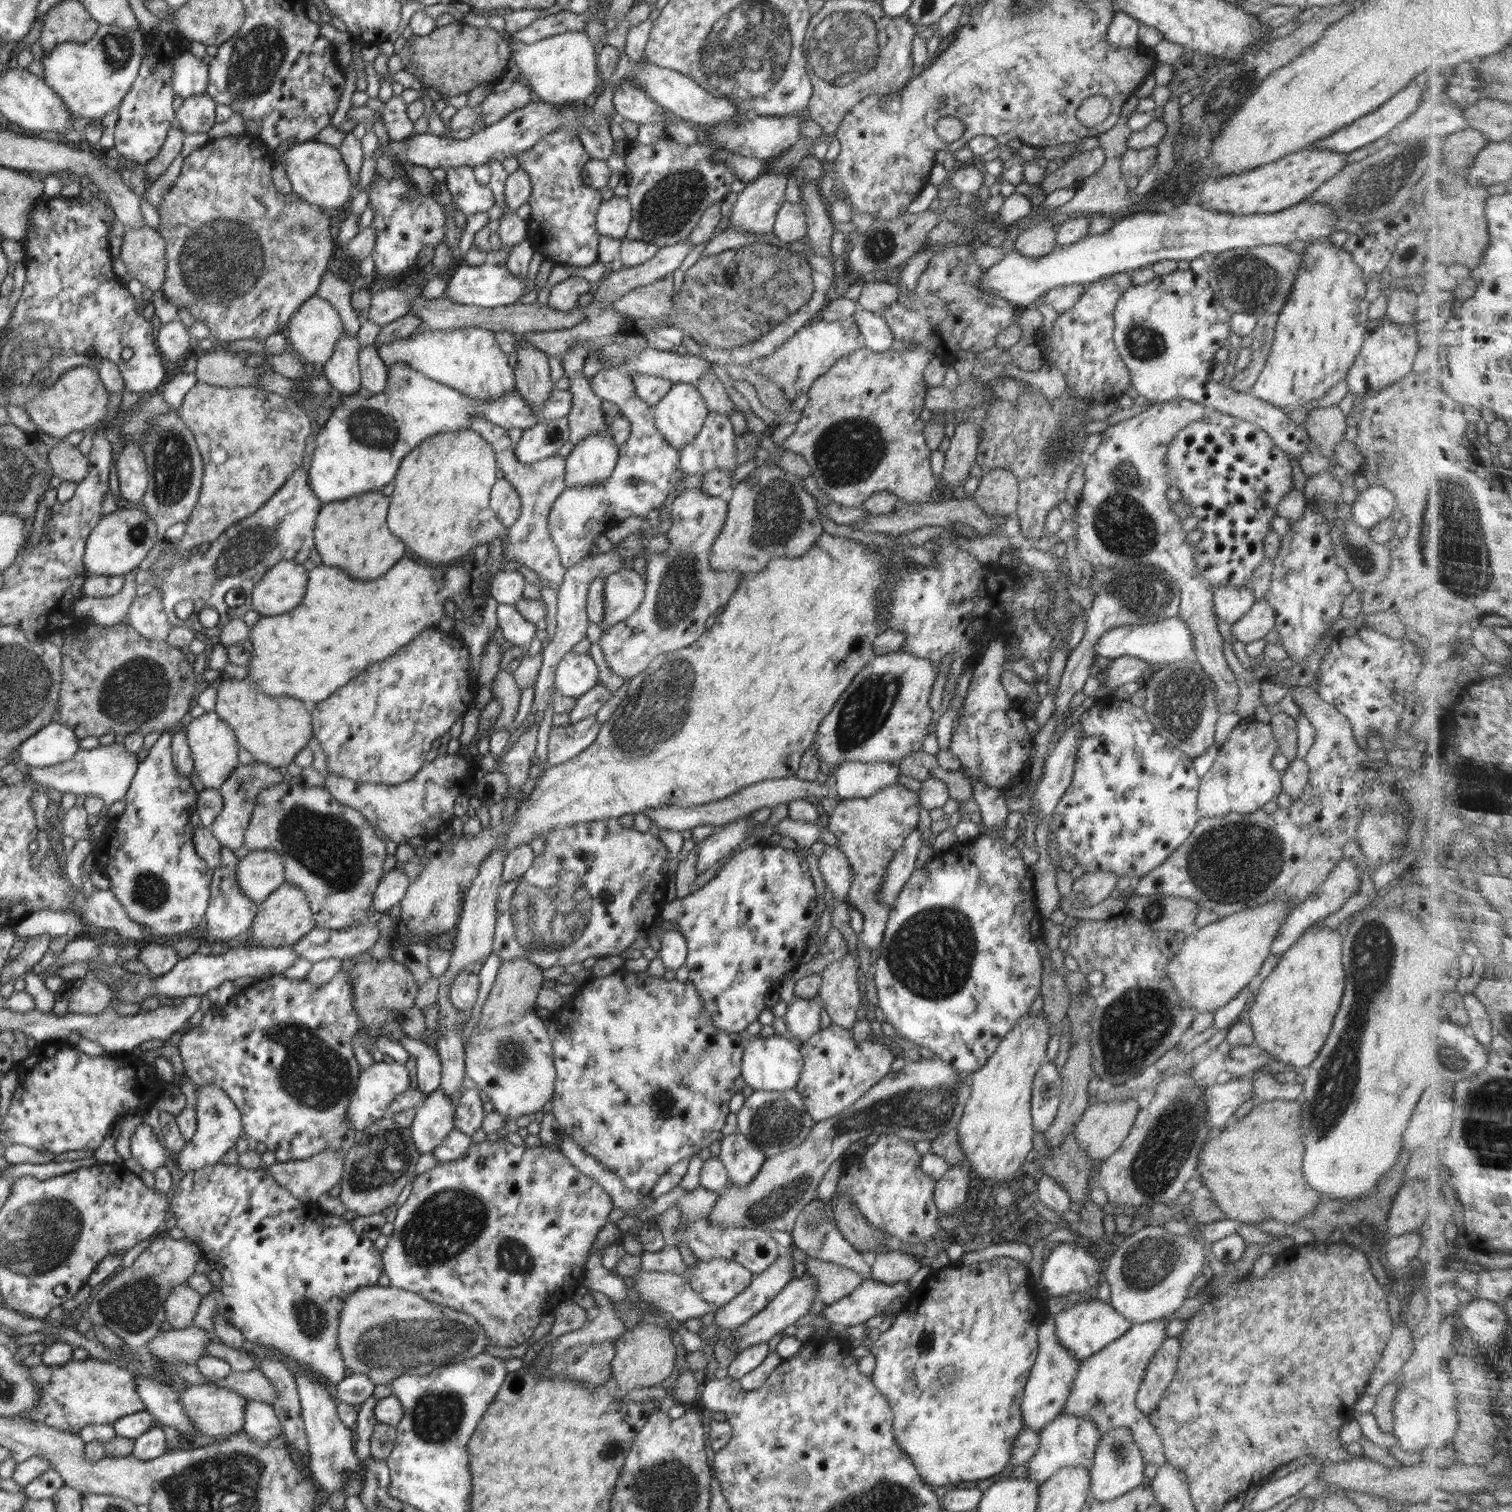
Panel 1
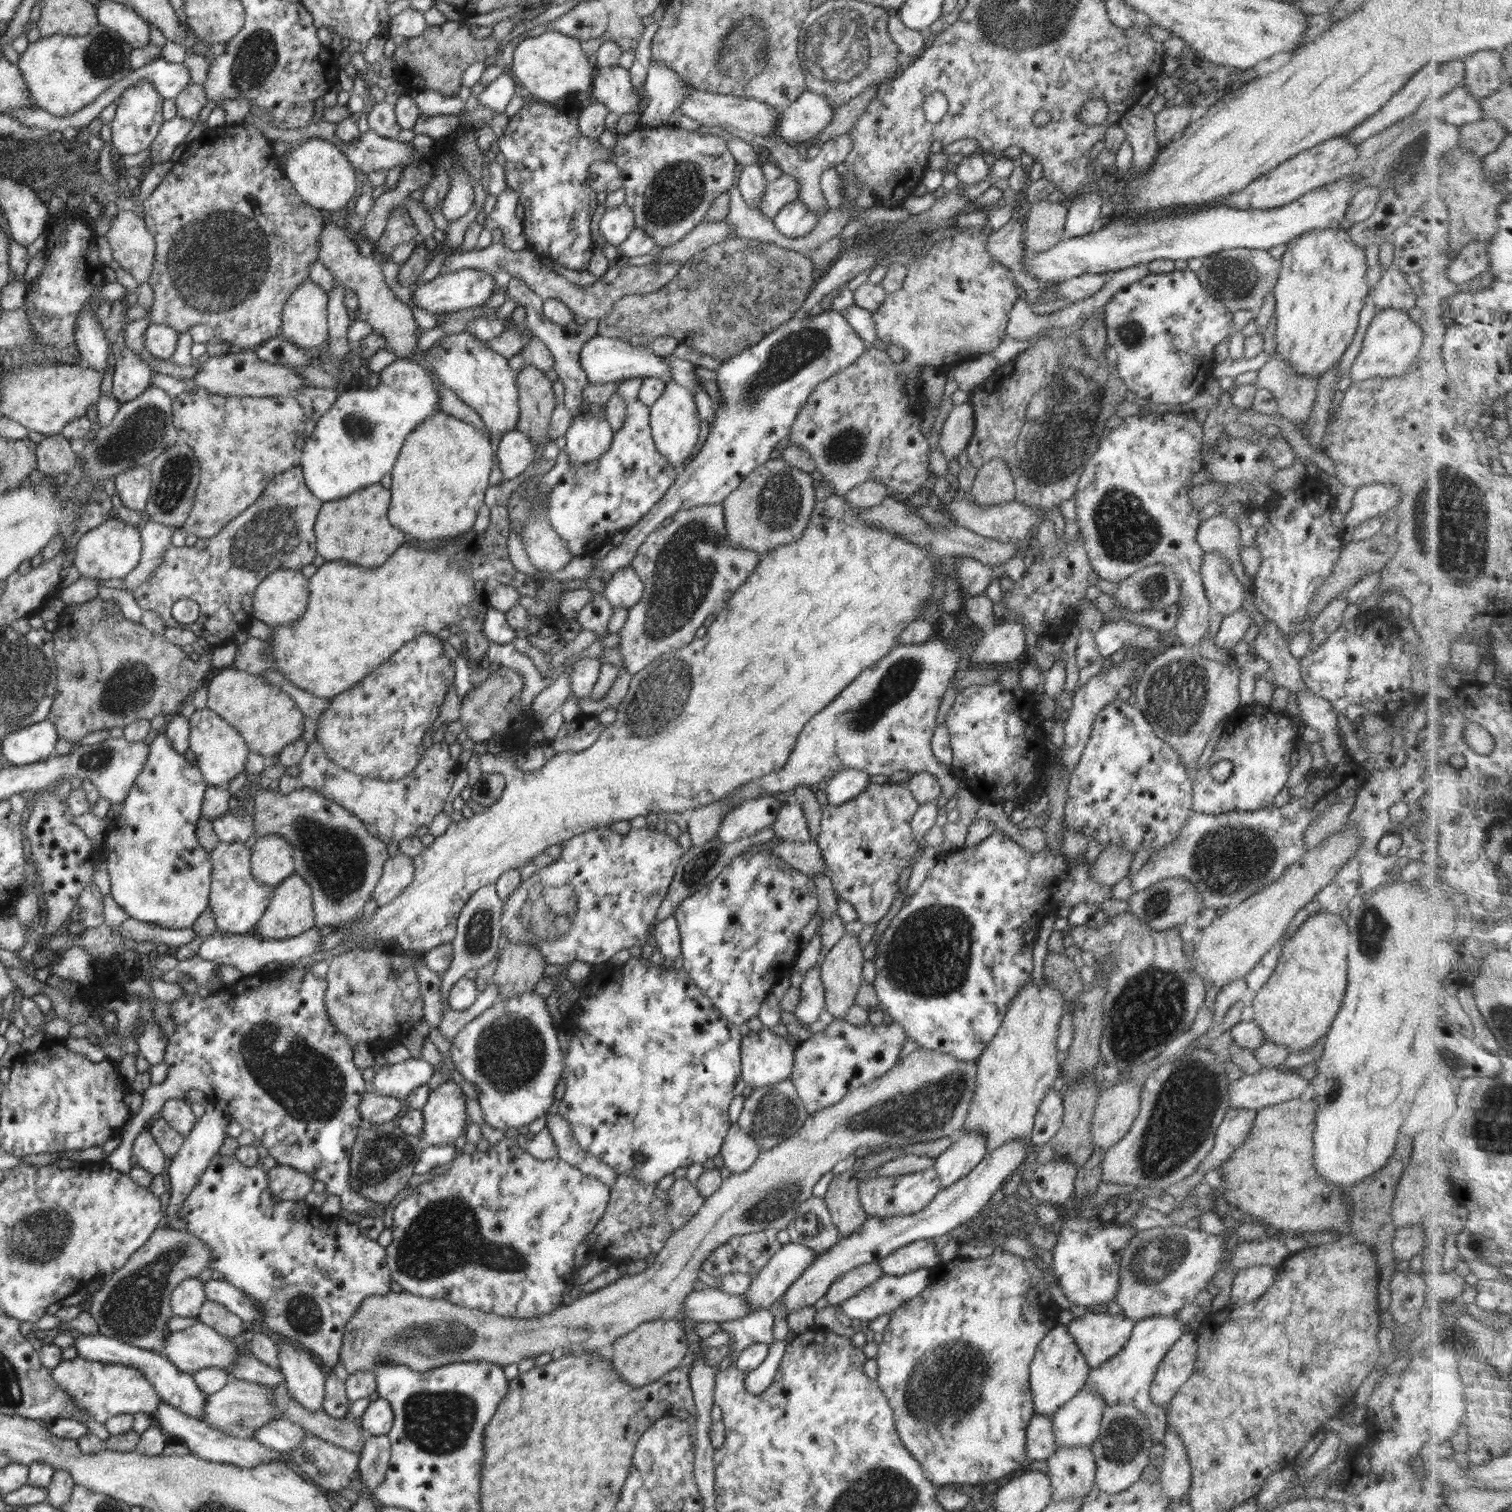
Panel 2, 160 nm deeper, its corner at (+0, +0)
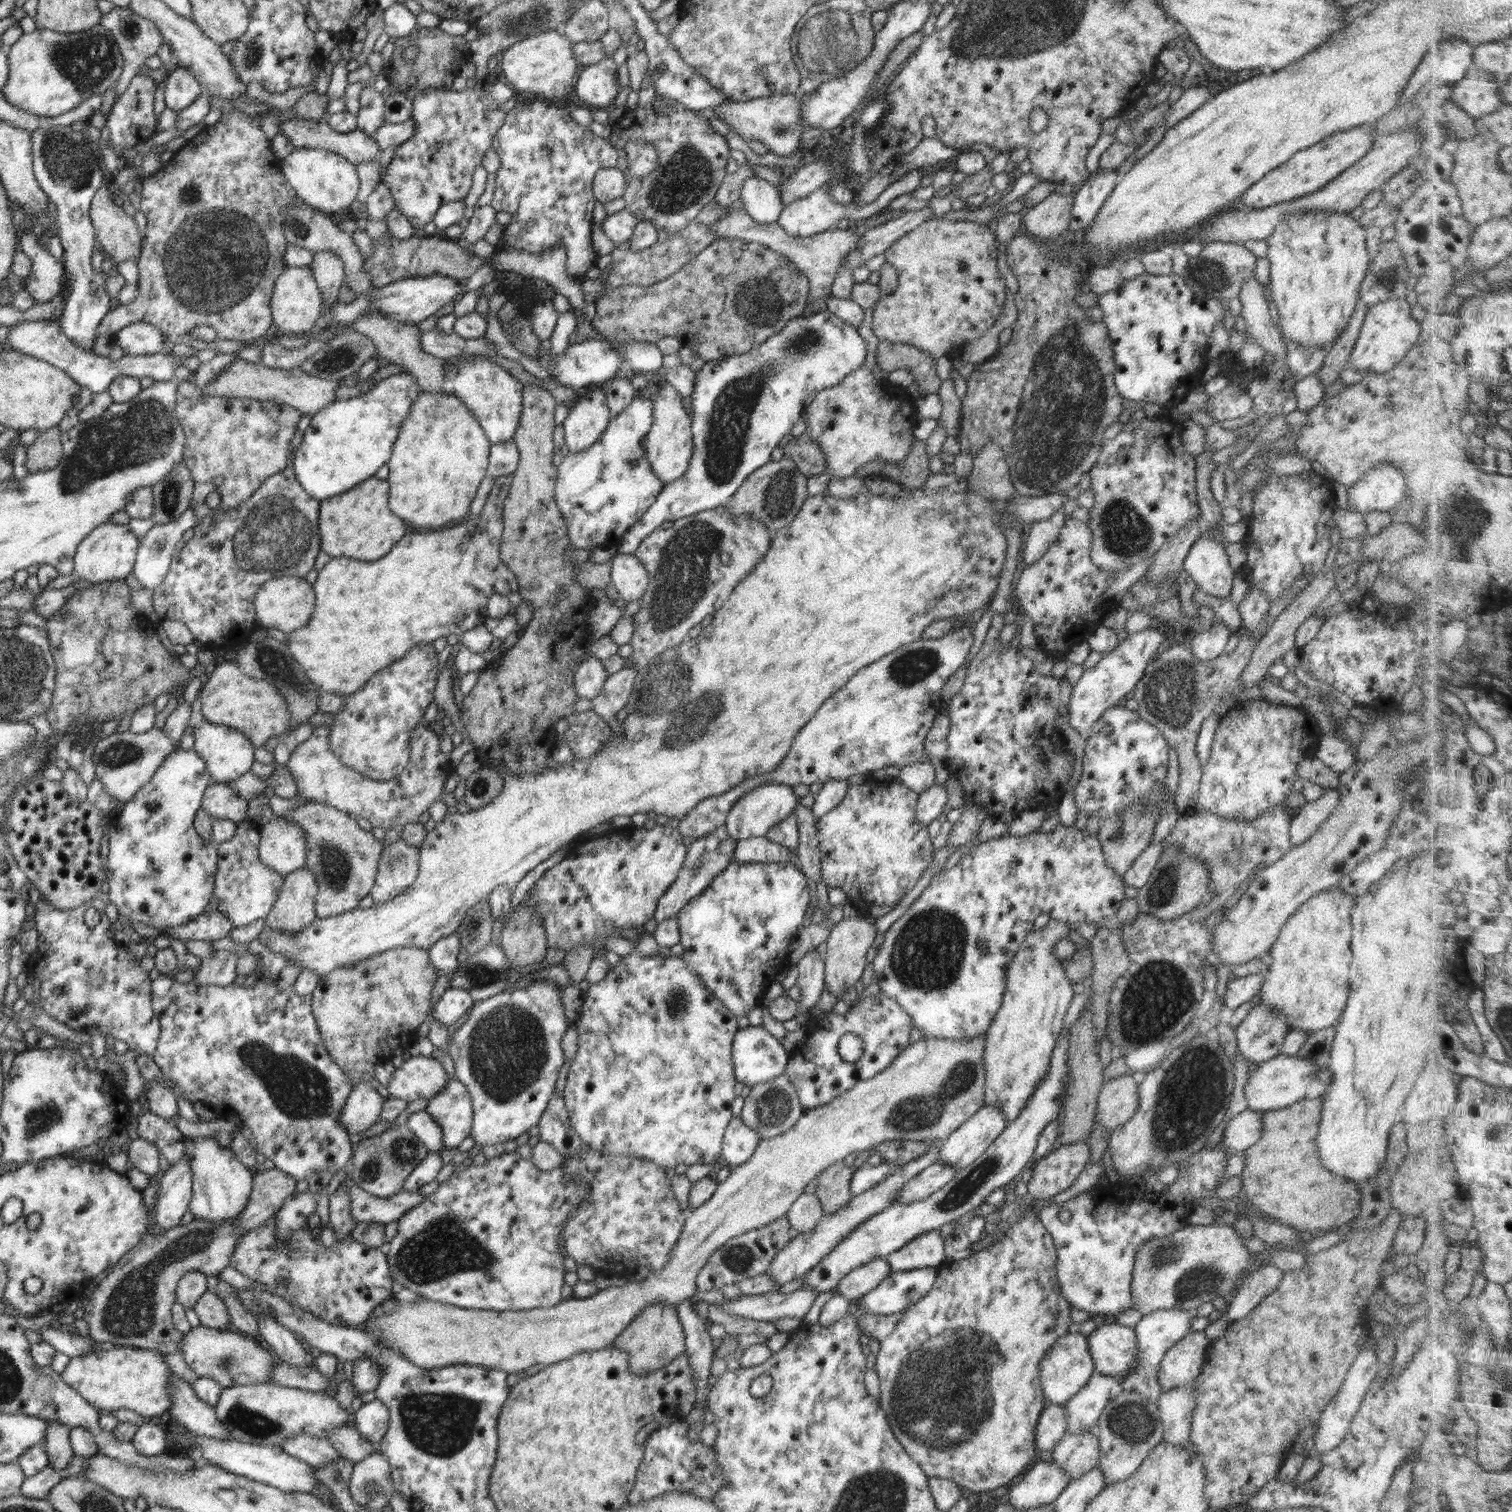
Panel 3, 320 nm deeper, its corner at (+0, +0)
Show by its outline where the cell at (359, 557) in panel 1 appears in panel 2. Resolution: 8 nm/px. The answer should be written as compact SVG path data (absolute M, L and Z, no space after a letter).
M380 483L358 489L352 495L323 502L314 528L317 554L325 561L342 560L364 568L384 564L386 558L406 540L404 532L386 520L390 503L391 492Z

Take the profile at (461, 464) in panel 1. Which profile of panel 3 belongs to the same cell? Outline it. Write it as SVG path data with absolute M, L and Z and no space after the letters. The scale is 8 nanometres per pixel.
M420 391L409 415L402 421L387 462L389 508L406 524L429 530L454 526L470 515L470 503L484 476L487 475L491 442L468 407L454 394Z

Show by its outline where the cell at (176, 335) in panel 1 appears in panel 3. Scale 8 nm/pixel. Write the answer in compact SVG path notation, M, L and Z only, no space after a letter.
M132 323L113 334L112 342L126 355L149 355L164 352L163 332L148 323Z

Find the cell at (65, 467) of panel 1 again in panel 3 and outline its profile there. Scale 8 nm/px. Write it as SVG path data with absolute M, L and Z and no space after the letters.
M59 425L39 433L39 437L26 449L25 466L29 473L56 468L63 455Z

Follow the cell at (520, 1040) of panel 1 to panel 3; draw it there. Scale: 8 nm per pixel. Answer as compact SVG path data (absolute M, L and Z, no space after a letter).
M533 981L524 988L513 988L498 993L488 1001L475 1002L470 1017L453 1034L446 1054L454 1061L456 1080L466 1085L471 1094L473 1126L471 1136L478 1146L500 1144L515 1140L522 1133L535 1127L547 1107L551 1094L556 1090L556 1079L564 1063L560 1042L568 1029L562 1012L559 987L553 981Z

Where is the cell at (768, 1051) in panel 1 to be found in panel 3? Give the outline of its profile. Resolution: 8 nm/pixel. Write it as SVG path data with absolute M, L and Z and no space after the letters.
M746 1026L734 1034L732 1043L732 1065L738 1082L746 1086L756 1086L785 1073L790 1054L778 1039L763 1027Z

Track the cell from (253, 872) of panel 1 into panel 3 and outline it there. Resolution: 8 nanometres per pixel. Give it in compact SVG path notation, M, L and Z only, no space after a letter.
M274 817L260 831L260 860L272 871L285 877L305 866L306 835L299 824Z

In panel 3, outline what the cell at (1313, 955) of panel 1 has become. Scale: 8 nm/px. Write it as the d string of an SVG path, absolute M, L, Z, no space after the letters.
M1336 886L1317 892L1286 920L1268 951L1272 964L1267 967L1259 1003L1278 1011L1290 1031L1302 1030L1310 1035L1335 1027L1342 1017L1350 993L1350 912L1356 899Z

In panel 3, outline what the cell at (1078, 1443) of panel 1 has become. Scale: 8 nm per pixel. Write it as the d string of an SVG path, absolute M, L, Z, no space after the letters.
M1094 1371L1092 1376L1065 1404L1067 1431L1080 1434L1096 1431L1097 1422L1106 1405L1123 1391L1118 1378Z

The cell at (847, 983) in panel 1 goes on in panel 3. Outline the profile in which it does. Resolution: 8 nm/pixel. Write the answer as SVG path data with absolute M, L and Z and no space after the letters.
M861 917L843 918L830 931L823 961L825 962L825 982L828 984L828 991L836 998L842 999L844 993L854 988L854 984L861 978L868 964L866 952L872 946L876 935L876 928L871 920Z

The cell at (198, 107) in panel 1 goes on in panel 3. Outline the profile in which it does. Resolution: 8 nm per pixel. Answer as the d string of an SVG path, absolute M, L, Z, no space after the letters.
M173 67L170 70L164 100L166 107L172 111L180 112L194 103L194 100L204 92L196 78L181 67Z

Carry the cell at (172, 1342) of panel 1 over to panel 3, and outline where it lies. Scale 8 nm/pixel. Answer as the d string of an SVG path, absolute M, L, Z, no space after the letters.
M202 1324L185 1333L181 1342L181 1353L196 1377L211 1378L223 1389L271 1382L271 1372L275 1367L274 1358L262 1341L245 1334L226 1332Z

